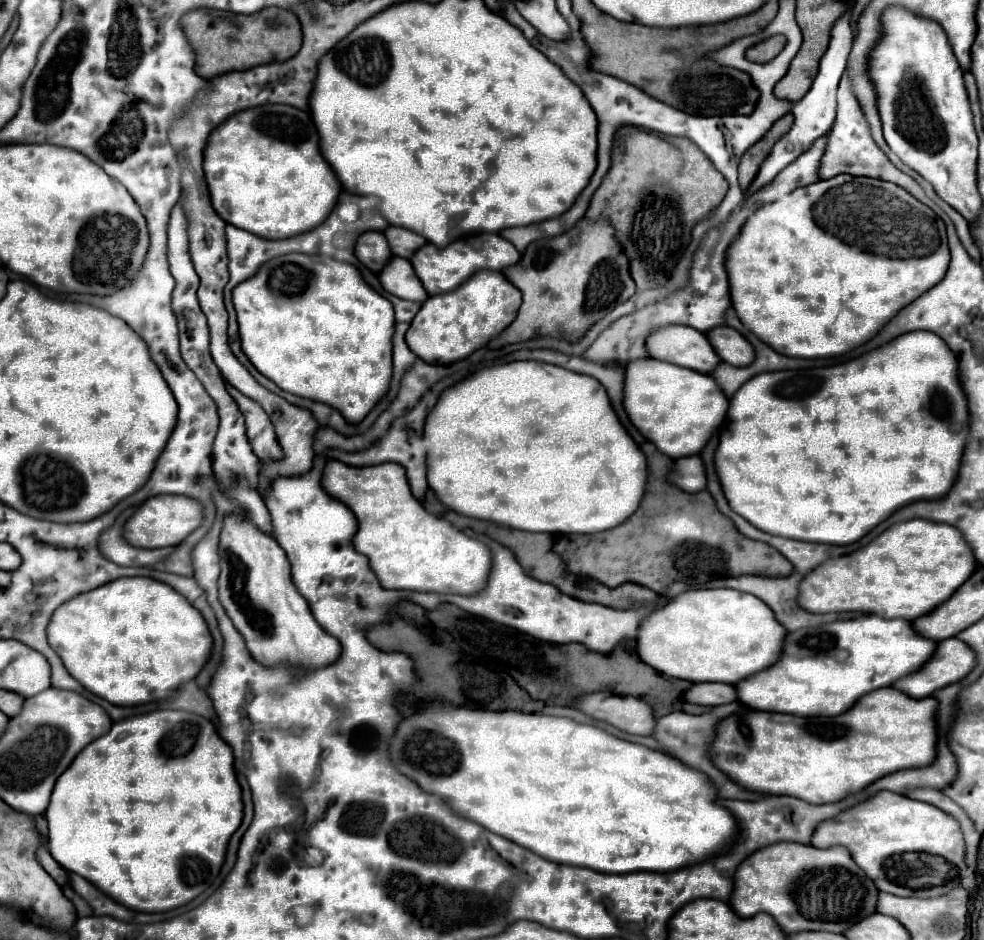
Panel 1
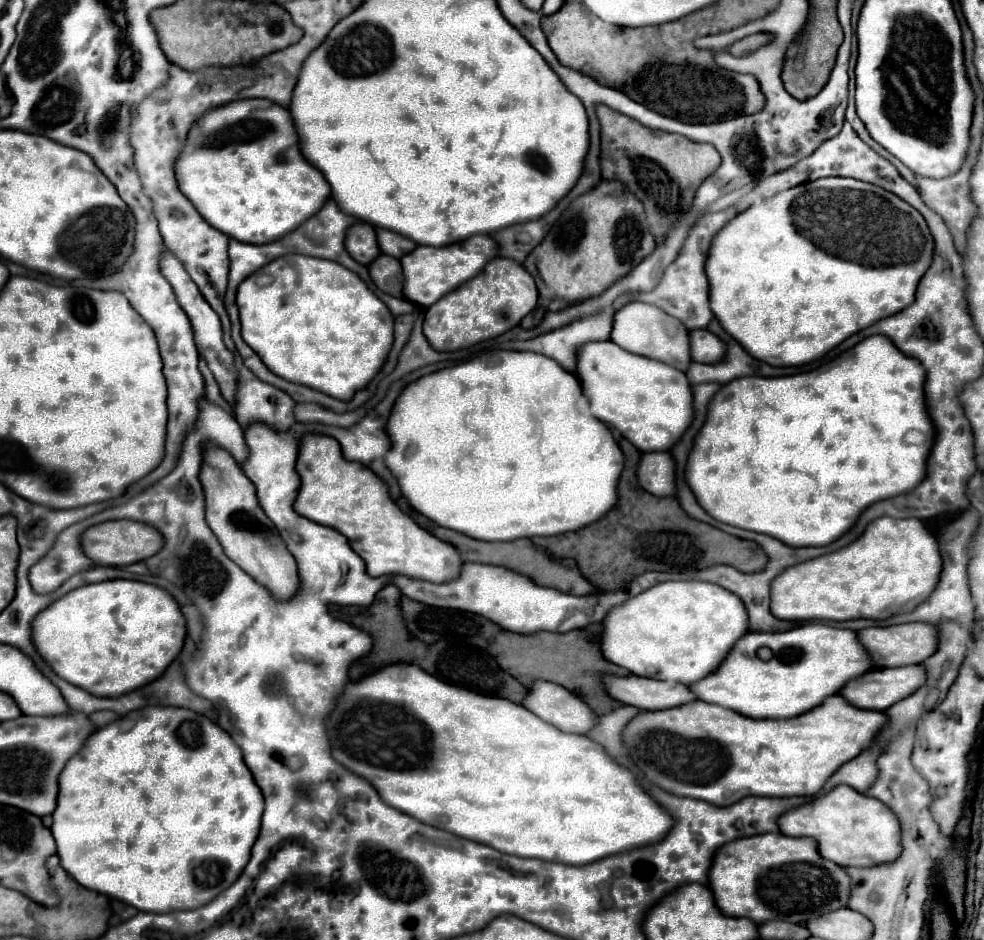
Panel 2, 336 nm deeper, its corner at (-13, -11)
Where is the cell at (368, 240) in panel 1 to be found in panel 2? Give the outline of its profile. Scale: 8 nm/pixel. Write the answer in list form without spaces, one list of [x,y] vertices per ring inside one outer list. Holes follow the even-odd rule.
[[[355,224],[345,238],[345,248],[351,254],[353,260],[357,260],[363,266],[369,266],[379,254],[379,244],[373,226],[369,224]]]

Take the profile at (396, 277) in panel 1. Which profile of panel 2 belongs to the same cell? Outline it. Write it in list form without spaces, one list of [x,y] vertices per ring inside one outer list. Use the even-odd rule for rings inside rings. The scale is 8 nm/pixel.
[[[381,254],[377,260],[373,260],[369,264],[369,274],[379,290],[383,290],[395,298],[403,298],[405,276],[403,276],[403,268],[401,268],[399,260],[395,260],[393,256]]]

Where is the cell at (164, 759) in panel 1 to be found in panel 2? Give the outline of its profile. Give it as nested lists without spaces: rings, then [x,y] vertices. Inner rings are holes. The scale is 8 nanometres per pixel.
[[[147,706],[135,712],[129,712],[127,716],[99,728],[93,736],[89,736],[85,748],[79,752],[79,756],[73,756],[61,776],[59,776],[59,798],[57,808],[53,810],[53,838],[57,842],[57,854],[61,858],[63,868],[85,888],[97,890],[101,894],[107,894],[111,898],[117,898],[125,904],[135,906],[143,912],[155,912],[165,914],[173,910],[195,910],[205,904],[209,904],[215,896],[219,896],[223,890],[235,884],[235,880],[241,876],[243,868],[251,860],[251,848],[259,836],[261,828],[261,816],[263,816],[263,796],[257,788],[249,768],[243,762],[241,748],[223,732],[215,722],[211,722],[207,716],[197,714],[193,710],[185,708],[159,708],[159,706]]]

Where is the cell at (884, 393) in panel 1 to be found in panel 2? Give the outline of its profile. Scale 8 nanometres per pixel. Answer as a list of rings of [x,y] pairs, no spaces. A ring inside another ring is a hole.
[[[885,336],[865,338],[855,348],[839,354],[835,360],[831,360],[815,370],[809,370],[809,372],[801,372],[795,376],[781,376],[781,378],[753,378],[753,376],[747,378],[745,376],[743,380],[733,380],[731,384],[725,384],[713,396],[713,400],[709,404],[707,422],[695,436],[695,446],[689,454],[687,484],[693,490],[699,504],[705,508],[705,512],[719,522],[773,536],[773,538],[781,540],[783,544],[795,546],[795,548],[827,546],[827,544],[835,542],[837,538],[841,538],[843,534],[847,534],[847,530],[851,530],[857,524],[859,516],[869,506],[873,506],[875,502],[887,500],[887,498],[895,498],[899,494],[907,494],[913,488],[917,488],[917,484],[921,484],[921,480],[925,480],[923,478],[925,464],[927,464],[927,456],[935,444],[933,442],[935,428],[933,428],[933,422],[927,412],[923,386],[925,386],[925,368],[919,364],[919,360],[899,352],[899,348]]]

